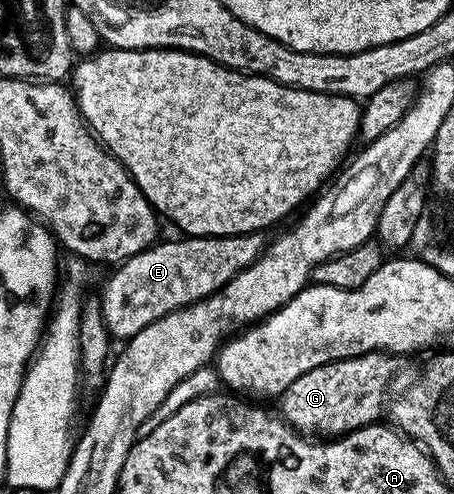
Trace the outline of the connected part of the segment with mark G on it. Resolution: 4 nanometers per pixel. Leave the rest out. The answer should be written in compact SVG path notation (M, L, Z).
M367 352L318 366L286 386L278 398L279 415L295 431L312 438L335 438L377 423L380 411L386 408L384 395L396 376L396 360L395 355L386 352Z

